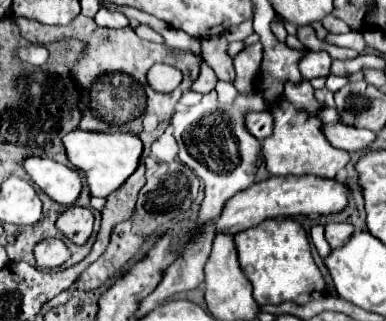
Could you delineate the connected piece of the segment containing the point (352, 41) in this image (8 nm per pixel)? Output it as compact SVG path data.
M348 32L340 34L340 36L332 34L332 36L326 38L326 42L328 44L336 44L336 46L344 46L344 48L354 48L356 52L362 52L366 48L366 42L360 32Z

